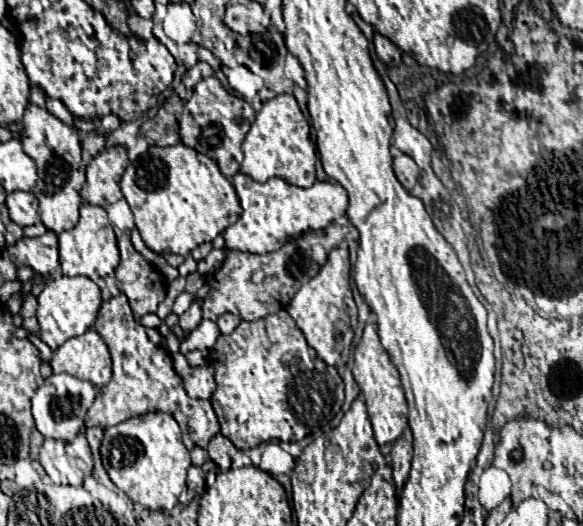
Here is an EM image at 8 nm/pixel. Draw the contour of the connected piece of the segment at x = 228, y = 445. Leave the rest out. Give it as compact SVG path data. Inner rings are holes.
M217 433L215 437L211 437L211 441L207 445L207 451L209 451L209 457L215 461L215 465L221 467L221 471L227 471L239 449L227 437Z

